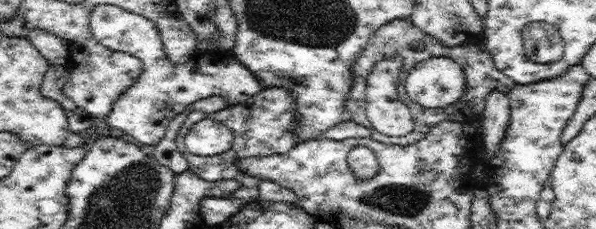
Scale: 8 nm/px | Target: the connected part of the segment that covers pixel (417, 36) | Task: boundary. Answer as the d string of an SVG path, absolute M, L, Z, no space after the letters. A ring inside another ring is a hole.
M393 19L391 23L385 23L383 27L379 27L379 29L371 35L371 39L367 41L365 49L361 51L361 55L353 61L353 65L351 65L351 75L353 75L353 77L351 77L351 91L349 91L349 95L347 95L345 103L343 103L343 111L351 115L351 121L353 121L353 123L359 123L359 125L371 129L369 133L371 133L371 139L373 139L373 141L385 143L385 145L399 145L399 147L409 147L409 145L417 143L419 139L425 139L425 135L429 133L429 129L431 129L435 123L443 123L443 121L465 123L465 119L469 119L469 117L483 115L485 97L487 97L491 91L499 91L499 93L507 95L509 89L515 85L507 75L503 75L503 73L495 67L495 63L493 63L493 59L491 59L491 55L489 55L489 51L485 49L483 43L481 43L481 45L447 47L447 45L443 45L439 39L435 39L433 35L429 35L429 33L421 31L419 27L415 27L409 19ZM393 55L401 55L403 61L405 61L403 67L401 67L401 71L399 71L397 97L399 97L399 101L411 111L411 117L413 117L413 123L415 123L415 125L411 127L411 131L409 131L407 135L401 135L401 137L383 135L383 133L371 129L371 123L365 119L365 81L367 81L367 75L373 71L375 63L379 63L381 59L389 59L389 57L393 57ZM431 57L453 59L453 61L457 61L457 63L463 67L467 89L465 89L461 101L455 101L453 105L445 105L445 107L439 107L439 109L421 109L421 107L417 107L417 105L407 97L403 83L405 83L409 71L413 71L417 63L421 63L421 61L425 61L425 59L431 59Z

